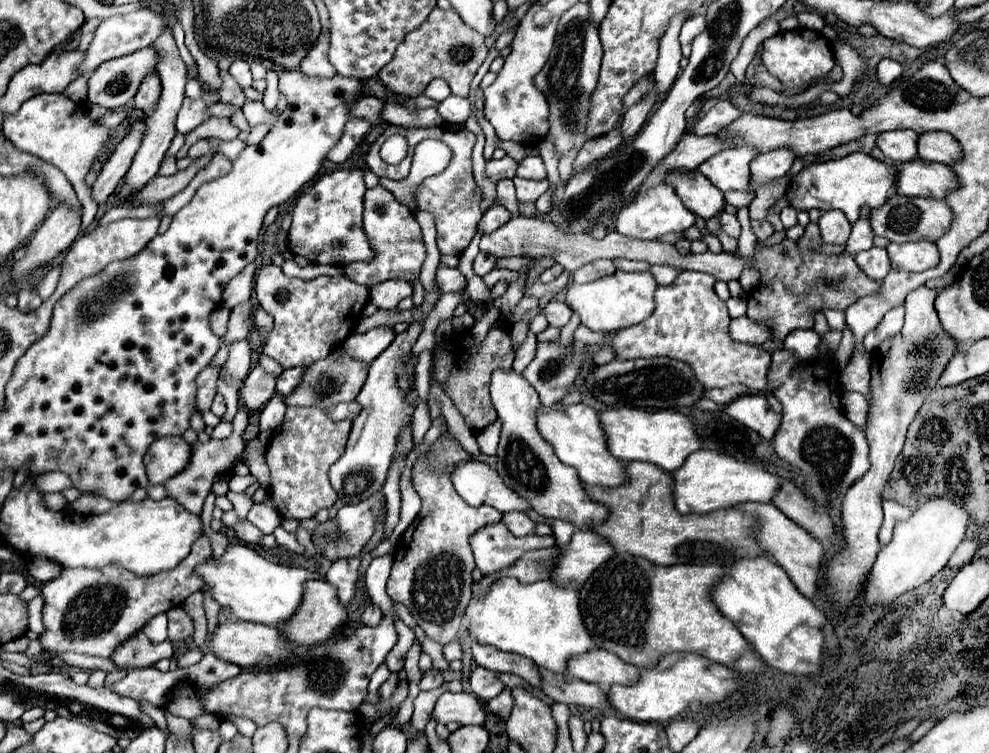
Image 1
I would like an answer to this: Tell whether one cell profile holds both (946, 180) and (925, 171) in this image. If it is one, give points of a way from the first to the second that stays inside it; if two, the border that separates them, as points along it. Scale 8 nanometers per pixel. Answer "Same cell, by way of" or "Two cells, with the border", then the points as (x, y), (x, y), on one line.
Same cell, by way of (936, 180)

